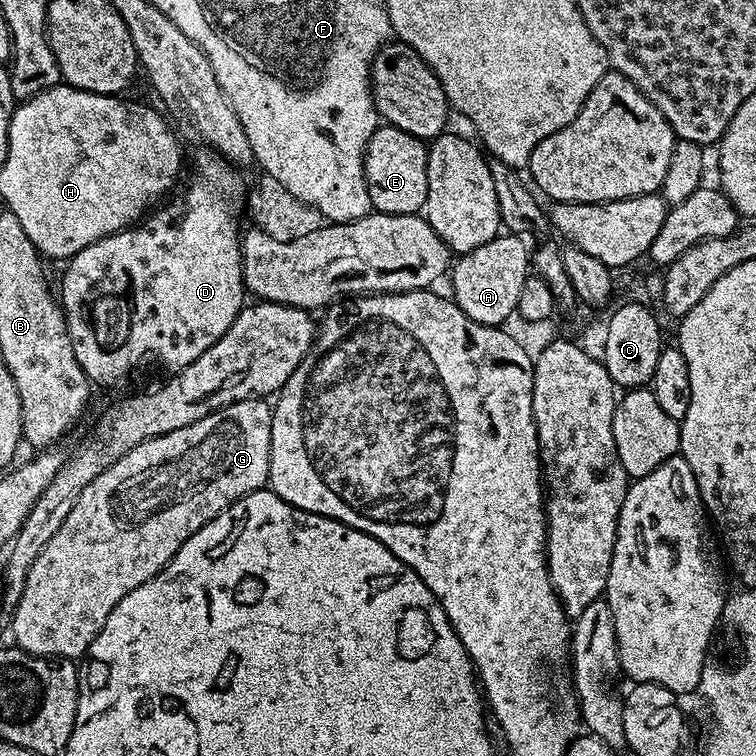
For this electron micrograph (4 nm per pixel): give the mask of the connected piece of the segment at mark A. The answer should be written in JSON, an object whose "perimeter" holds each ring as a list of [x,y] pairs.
{"perimeter":[[[498,234],[492,239],[491,244],[483,244],[474,252],[465,252],[459,257],[460,260],[451,265],[450,277],[452,276],[451,299],[463,312],[474,322],[479,324],[503,325],[504,319],[510,317],[516,310],[516,299],[522,294],[522,282],[526,278],[526,252],[524,256],[525,241],[516,234]]]}

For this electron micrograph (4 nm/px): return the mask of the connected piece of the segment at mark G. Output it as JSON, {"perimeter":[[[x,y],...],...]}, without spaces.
{"perimeter":[[[253,398],[250,400],[239,400],[233,404],[227,404],[224,408],[216,408],[206,418],[198,418],[198,422],[190,422],[190,426],[182,426],[182,430],[170,430],[170,434],[155,436],[149,440],[144,440],[134,450],[130,450],[114,466],[102,470],[86,490],[82,490],[82,495],[78,502],[74,502],[74,510],[66,514],[66,522],[58,526],[58,534],[42,546],[42,554],[34,558],[34,562],[29,566],[26,574],[24,589],[20,595],[20,600],[14,606],[16,612],[12,616],[12,636],[15,647],[21,648],[22,651],[28,652],[32,656],[46,656],[49,658],[63,658],[65,660],[76,660],[83,657],[88,651],[88,647],[98,638],[102,626],[106,626],[106,618],[110,618],[110,610],[130,594],[130,590],[138,590],[142,582],[154,578],[165,568],[178,554],[182,547],[191,536],[202,526],[206,526],[218,514],[222,514],[234,502],[241,500],[246,494],[256,492],[259,488],[268,484],[268,471],[270,470],[270,458],[272,457],[272,408],[269,401],[264,398]]]}

